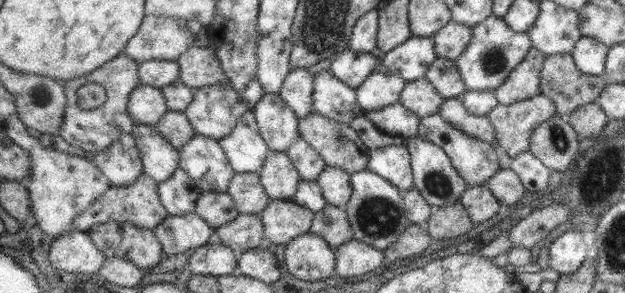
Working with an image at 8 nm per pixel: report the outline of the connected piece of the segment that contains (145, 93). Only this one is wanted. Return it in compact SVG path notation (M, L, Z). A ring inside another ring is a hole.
M140 84L129 99L129 114L137 124L154 126L168 113L169 106L161 88Z

